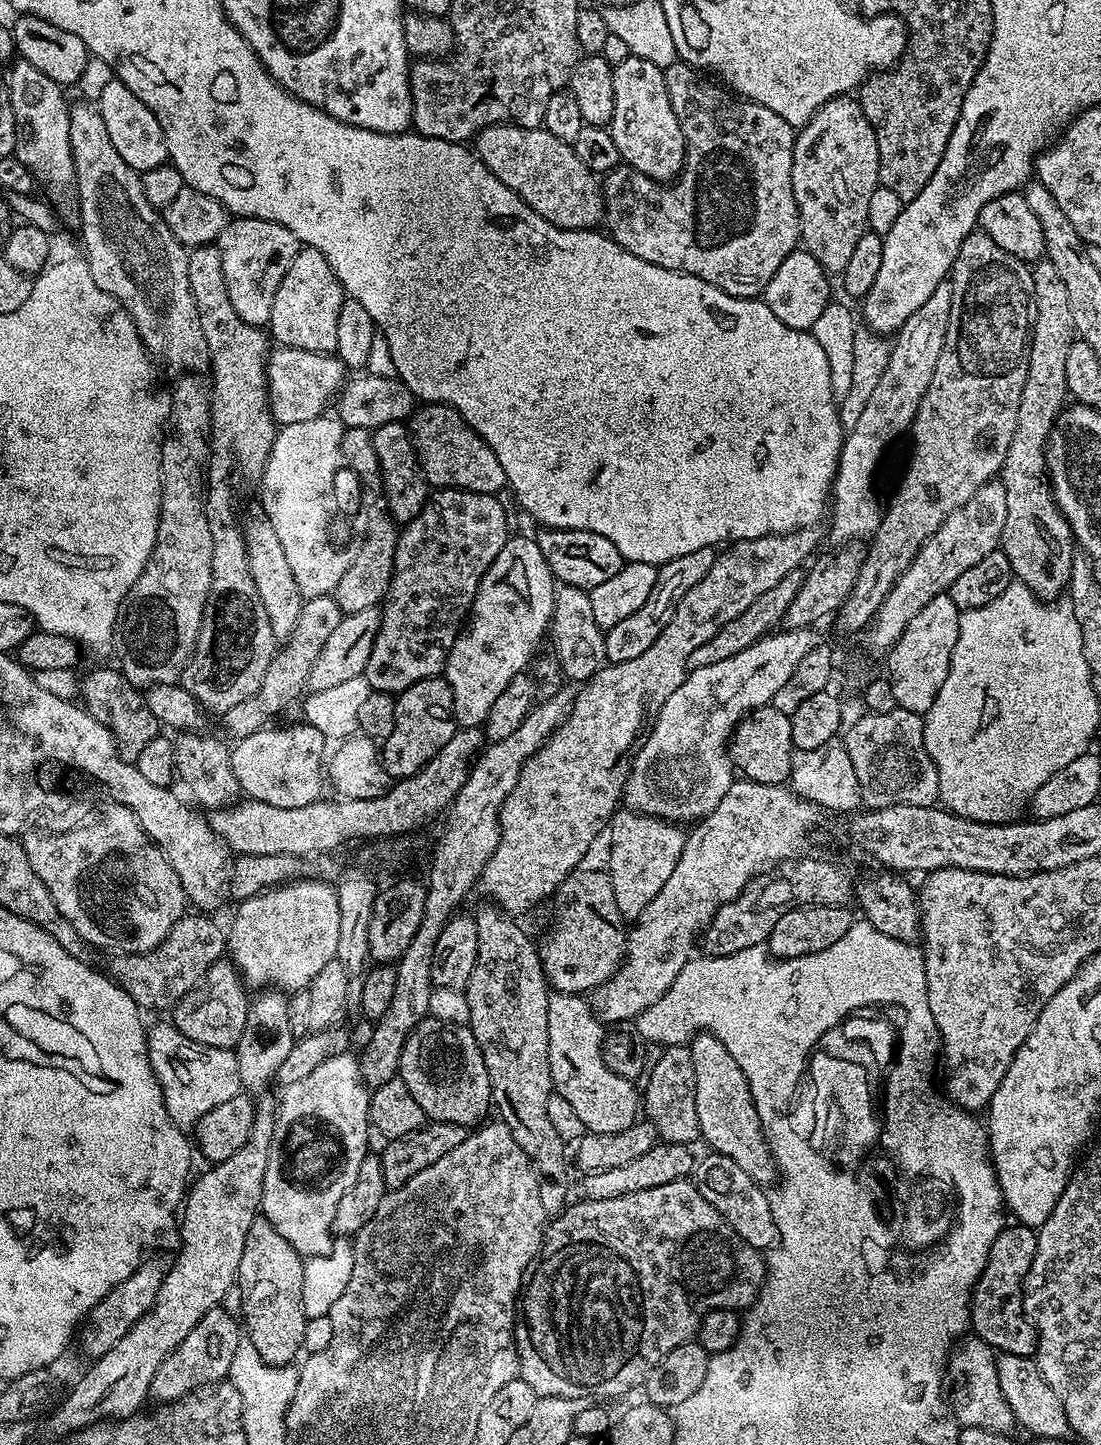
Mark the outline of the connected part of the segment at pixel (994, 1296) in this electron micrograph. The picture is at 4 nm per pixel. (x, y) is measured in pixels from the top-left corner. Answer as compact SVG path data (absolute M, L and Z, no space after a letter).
M1019 1222L1013 1225L1005 1226L994 1238L994 1246L990 1246L990 1258L986 1258L986 1266L972 1292L970 1328L997 1353L1032 1356L1038 1337L1024 1314L1024 1279L1034 1262L1036 1232Z

